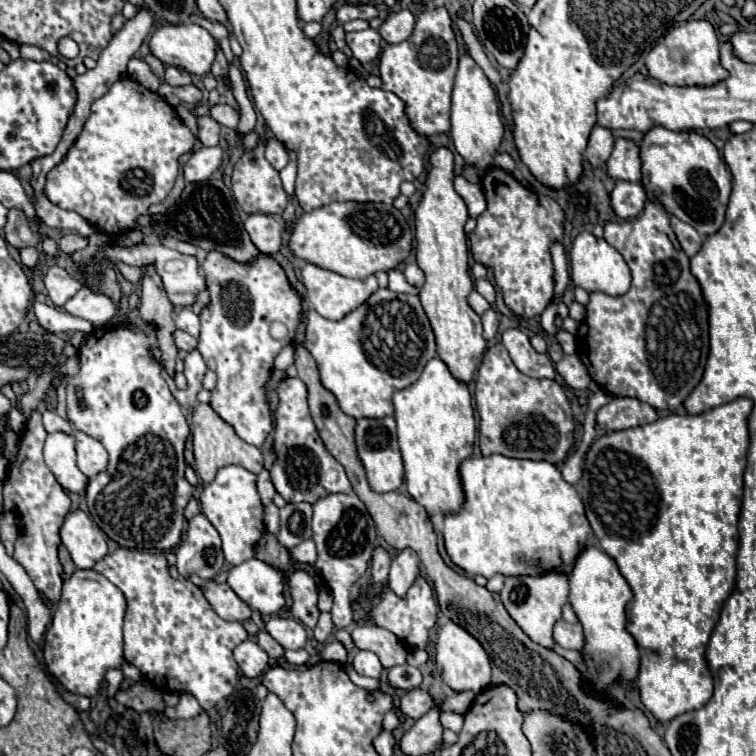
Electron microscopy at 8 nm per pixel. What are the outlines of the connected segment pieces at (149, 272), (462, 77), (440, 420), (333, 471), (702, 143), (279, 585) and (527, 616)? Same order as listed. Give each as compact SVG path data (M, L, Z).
M154 266L144 268L142 276L142 294L140 294L140 306L138 306L140 318L150 320L158 326L158 342L162 350L162 362L166 372L174 374L174 364L178 358L178 348L174 346L174 306L168 300L168 294L162 286L162 280Z
M464 50L460 58L460 66L454 80L454 92L452 92L452 128L450 136L454 140L454 146L460 156L464 156L466 164L476 164L480 168L480 176L486 172L486 168L492 164L492 158L500 146L504 134L502 114L500 114L500 102L496 96L494 86L482 72L482 68L470 58L470 54Z
M434 358L412 386L394 394L394 408L410 496L426 508L430 518L434 514L456 514L464 502L458 468L472 454L476 440L476 420L468 386L458 382L440 358Z
M284 378L278 386L280 404L276 410L276 426L274 426L274 448L276 448L276 462L270 470L274 488L278 494L292 504L310 502L314 504L318 498L324 498L334 492L350 494L352 486L342 468L342 464L326 450L322 438L316 432L312 416L308 412L306 402L306 384L300 378Z
M656 126L644 134L640 154L642 186L648 198L656 196L670 214L696 228L702 236L716 234L722 228L732 192L732 174L708 138L696 132L672 132Z
M258 558L232 566L226 582L252 610L258 610L260 614L278 614L286 604L284 572Z
M560 572L544 574L544 576L510 576L504 582L504 588L500 592L502 604L506 606L508 614L514 618L514 622L540 646L550 648L554 652L566 658L577 667L583 667L584 658L579 651L567 651L559 647L552 638L552 626L556 620L562 618L562 606L568 602L568 578Z

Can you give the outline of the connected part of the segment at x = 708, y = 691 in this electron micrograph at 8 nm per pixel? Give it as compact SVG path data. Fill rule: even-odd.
M736 398L728 404L716 406L702 414L670 414L664 418L658 418L650 424L618 430L618 432L606 432L602 438L594 440L584 464L584 476L580 480L582 490L582 502L586 508L586 516L590 520L590 526L600 542L600 548L618 564L620 574L626 578L634 592L634 600L630 604L630 622L628 632L636 638L642 654L640 662L640 674L638 674L638 690L642 696L644 706L662 722L670 722L672 718L702 708L712 698L712 674L706 662L706 646L710 640L710 634L720 618L722 604L732 594L736 584L736 552L738 552L738 516L742 508L742 476L746 468L746 452L748 452L748 416L752 412L752 400L750 398Z

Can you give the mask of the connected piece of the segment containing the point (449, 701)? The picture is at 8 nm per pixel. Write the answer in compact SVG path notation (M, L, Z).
M458 692L458 694L452 694L452 696L444 698L442 708L466 714L466 710L472 706L472 700L474 700L474 692Z

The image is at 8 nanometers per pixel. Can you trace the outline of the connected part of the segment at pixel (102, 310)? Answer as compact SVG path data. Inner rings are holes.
M84 286L82 290L78 290L78 294L66 302L64 306L66 312L86 318L94 324L94 328L102 328L106 326L112 316L116 314L116 306L112 302L112 298L108 298L106 294Z

